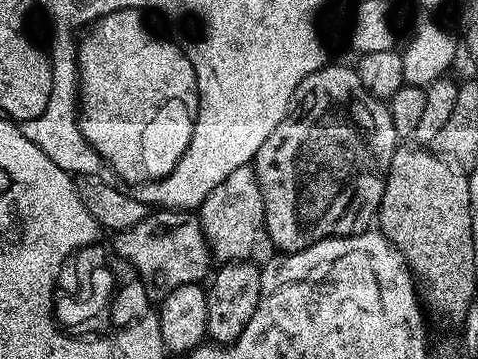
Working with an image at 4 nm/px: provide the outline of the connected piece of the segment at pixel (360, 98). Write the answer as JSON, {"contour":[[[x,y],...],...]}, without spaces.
{"contour":[[[326,63],[299,83],[293,100],[295,104],[285,114],[279,127],[267,135],[263,147],[259,147],[251,162],[263,191],[264,232],[269,232],[277,248],[274,250],[282,254],[298,253],[323,239],[353,237],[356,233],[366,232],[374,224],[383,199],[389,164],[393,152],[399,148],[388,104],[369,94],[352,64]]]}

